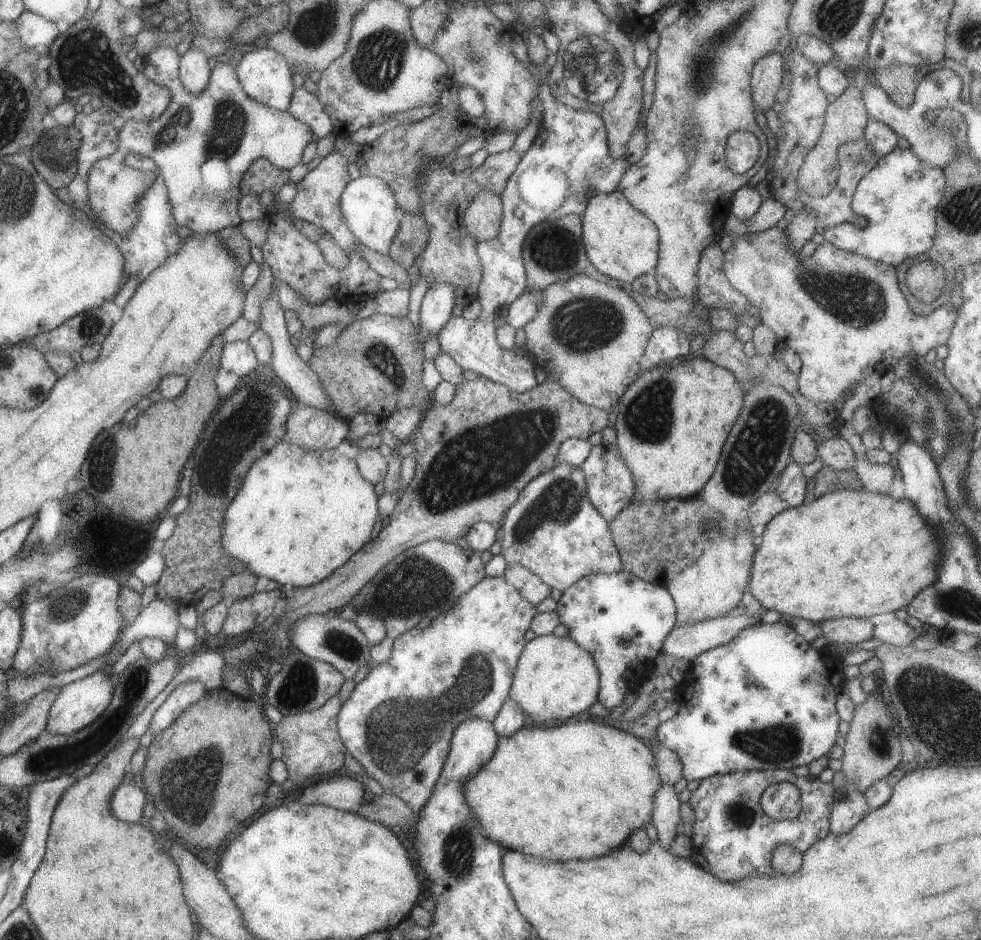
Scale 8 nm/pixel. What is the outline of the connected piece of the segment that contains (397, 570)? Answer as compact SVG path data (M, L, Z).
M431 540L397 554L353 596L350 603L353 605L355 614L357 611L362 611L375 619L381 619L386 629L386 636L397 639L397 636L417 627L423 618L437 618L445 615L468 589L484 577L484 564L481 562L479 552L470 549L462 550L449 542Z

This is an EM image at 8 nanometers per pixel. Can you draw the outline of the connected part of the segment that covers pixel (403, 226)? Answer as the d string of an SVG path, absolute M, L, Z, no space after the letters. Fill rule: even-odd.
M402 213L399 229L387 255L403 269L409 269L428 242L428 227L421 215Z

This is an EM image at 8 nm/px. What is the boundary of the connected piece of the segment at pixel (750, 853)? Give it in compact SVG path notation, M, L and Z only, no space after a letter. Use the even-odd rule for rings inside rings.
M776 769L773 771L746 771L714 775L699 780L699 786L691 791L688 806L693 810L694 822L690 840L696 854L702 854L709 864L710 874L723 881L739 881L741 878L753 875L769 875L772 872L770 864L771 852L777 844L784 843L803 853L813 842L822 840L828 833L829 806L832 801L834 787L830 783L822 783L817 777L806 780L797 777L791 771ZM787 782L797 788L800 795L800 812L792 820L773 821L763 812L760 797L763 790L771 784Z

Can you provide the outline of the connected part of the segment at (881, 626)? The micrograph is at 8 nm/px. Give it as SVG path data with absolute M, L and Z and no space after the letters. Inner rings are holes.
M883 613L869 618L872 623L872 638L893 647L916 644L921 639L904 621L895 618L893 613Z

